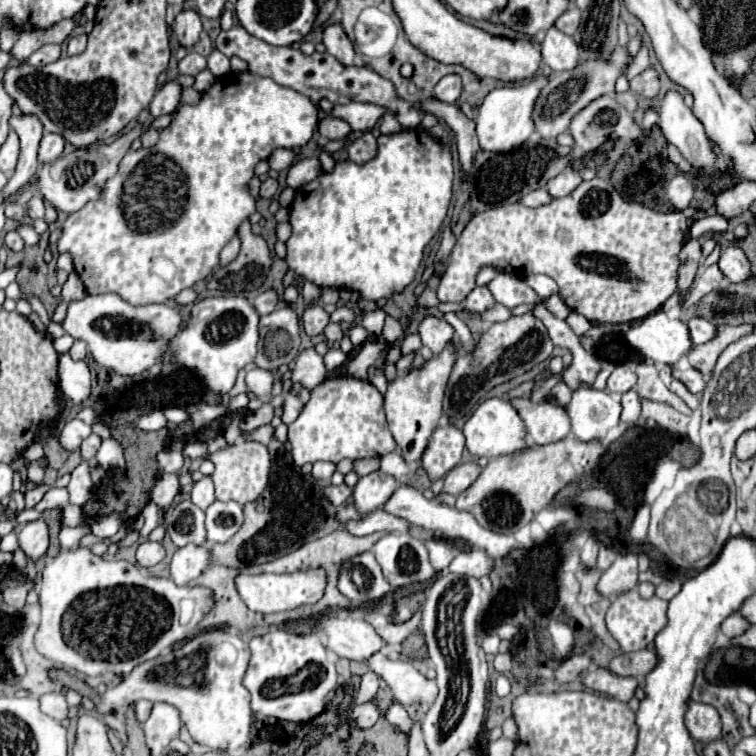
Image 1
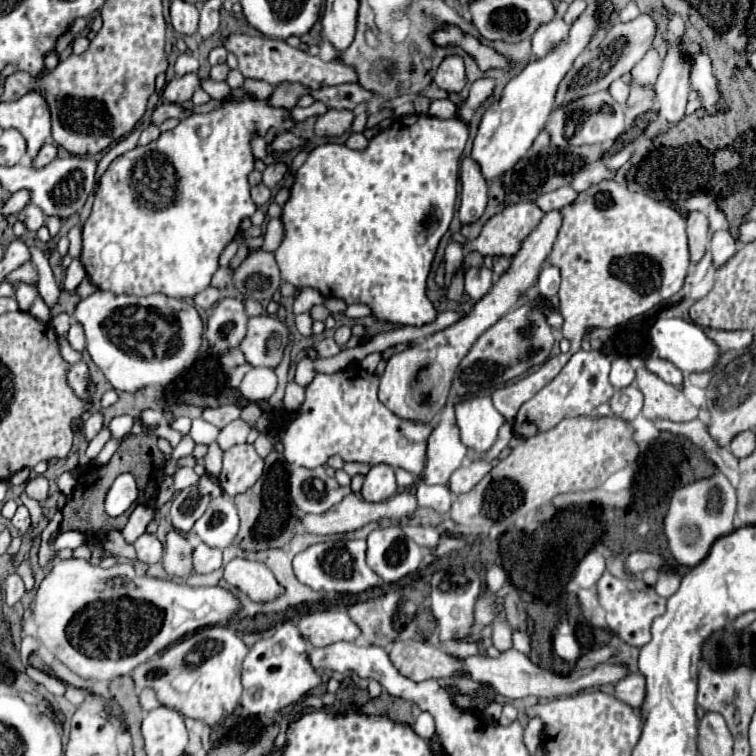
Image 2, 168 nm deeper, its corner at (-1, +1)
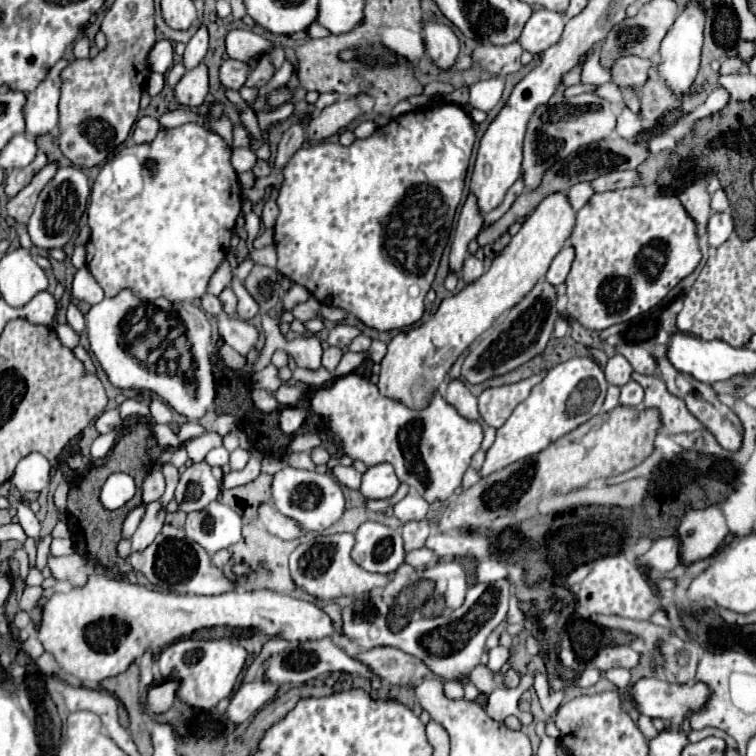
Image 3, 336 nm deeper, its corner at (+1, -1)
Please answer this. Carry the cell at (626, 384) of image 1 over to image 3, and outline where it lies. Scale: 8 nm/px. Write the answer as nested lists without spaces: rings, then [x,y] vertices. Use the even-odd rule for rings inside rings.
[[[615,354],[605,364],[605,378],[607,378],[609,384],[623,386],[623,384],[627,384],[631,380],[631,374],[633,374],[633,368],[627,362],[627,358],[623,358],[621,354]]]

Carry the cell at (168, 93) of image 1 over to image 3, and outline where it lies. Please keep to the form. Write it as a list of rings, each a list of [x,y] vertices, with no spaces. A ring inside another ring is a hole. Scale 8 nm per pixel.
[[[199,64],[193,70],[187,70],[185,76],[175,86],[175,98],[185,106],[201,106],[209,92],[209,76],[207,66]]]

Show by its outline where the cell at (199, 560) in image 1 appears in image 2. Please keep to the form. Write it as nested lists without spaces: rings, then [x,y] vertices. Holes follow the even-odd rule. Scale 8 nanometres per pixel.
[[[199,542],[193,548],[193,574],[209,574],[221,566],[221,550]]]

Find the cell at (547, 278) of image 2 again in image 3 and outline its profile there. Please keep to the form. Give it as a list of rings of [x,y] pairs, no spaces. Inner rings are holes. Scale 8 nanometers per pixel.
[[[565,244],[565,248],[557,254],[557,258],[551,262],[549,272],[547,272],[547,282],[553,286],[559,286],[561,282],[565,282],[571,264],[575,260],[575,248],[571,244]]]

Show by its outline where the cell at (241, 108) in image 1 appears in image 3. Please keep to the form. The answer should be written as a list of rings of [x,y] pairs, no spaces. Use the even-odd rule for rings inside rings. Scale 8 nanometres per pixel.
[[[197,124],[161,130],[149,144],[121,148],[117,156],[101,168],[87,210],[91,226],[87,268],[105,290],[105,298],[113,298],[123,288],[131,288],[143,296],[143,300],[199,300],[205,294],[211,274],[229,250],[239,212],[241,186],[231,166],[231,148],[227,142]]]

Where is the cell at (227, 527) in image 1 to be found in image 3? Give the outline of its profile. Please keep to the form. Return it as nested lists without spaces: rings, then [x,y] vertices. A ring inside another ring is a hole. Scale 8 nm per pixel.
[[[215,500],[205,510],[187,514],[185,534],[211,556],[241,540],[241,516]]]

